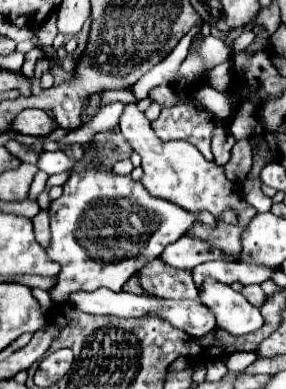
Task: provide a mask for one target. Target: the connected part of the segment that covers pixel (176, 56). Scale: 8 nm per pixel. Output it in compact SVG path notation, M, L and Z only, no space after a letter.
M202 21L194 27L194 29L190 29L182 39L180 39L180 43L172 49L172 53L164 59L164 61L160 61L156 67L152 67L146 75L143 75L136 85L132 87L132 95L140 101L140 99L146 99L148 97L148 91L152 89L152 87L156 87L156 85L168 85L168 83L172 83L174 81L174 77L176 77L176 73L178 73L178 69L180 69L180 65L182 65L182 61L186 59L186 55L188 55L188 49L190 49L190 41L194 39L194 35L200 31L200 27L202 27Z

